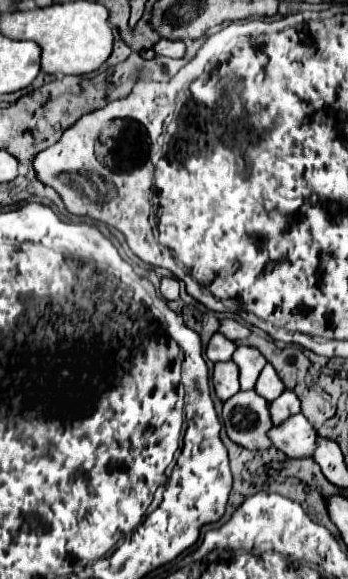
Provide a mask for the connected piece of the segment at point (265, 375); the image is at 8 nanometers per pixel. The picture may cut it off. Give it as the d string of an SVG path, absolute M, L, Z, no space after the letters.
M266 364L266 366L264 366L264 370L260 372L260 376L258 376L258 380L256 380L254 390L256 390L260 396L264 396L268 402L272 402L272 398L276 398L276 396L284 390L284 384L282 384L282 380L278 378L276 370L272 368L272 364Z

